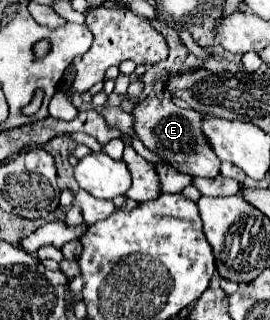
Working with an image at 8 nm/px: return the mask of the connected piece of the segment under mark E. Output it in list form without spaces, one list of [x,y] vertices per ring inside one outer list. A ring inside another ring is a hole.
[[[145,97],[139,99],[133,109],[133,131],[135,137],[163,161],[171,163],[177,171],[191,177],[217,177],[219,175],[219,157],[207,147],[203,133],[199,133],[201,113],[193,109],[183,109],[175,105],[169,97]]]

